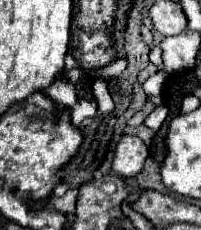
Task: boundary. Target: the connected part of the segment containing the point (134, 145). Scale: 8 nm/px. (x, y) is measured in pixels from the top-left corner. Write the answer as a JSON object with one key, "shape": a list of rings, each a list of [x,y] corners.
{"shape":[[[123,135],[113,157],[113,171],[119,177],[135,177],[141,173],[147,155],[149,151],[139,137]]]}

